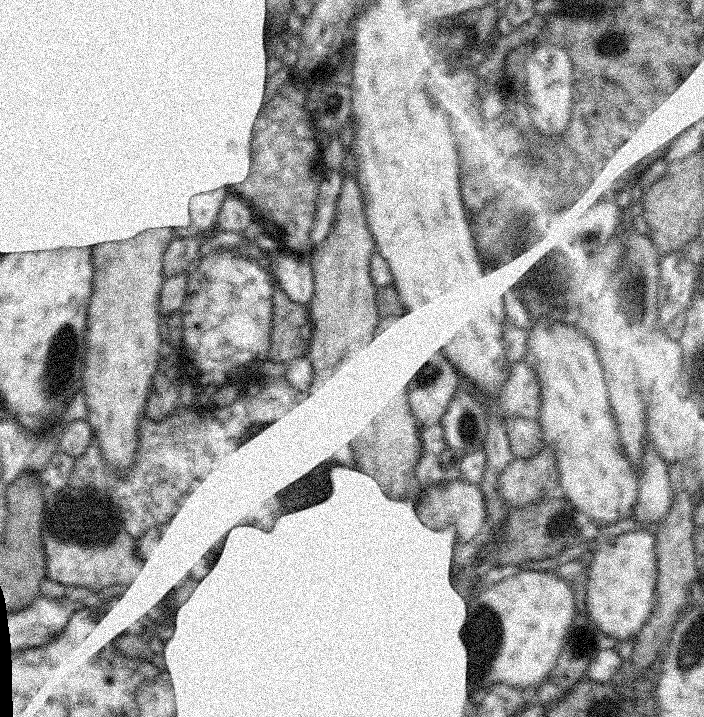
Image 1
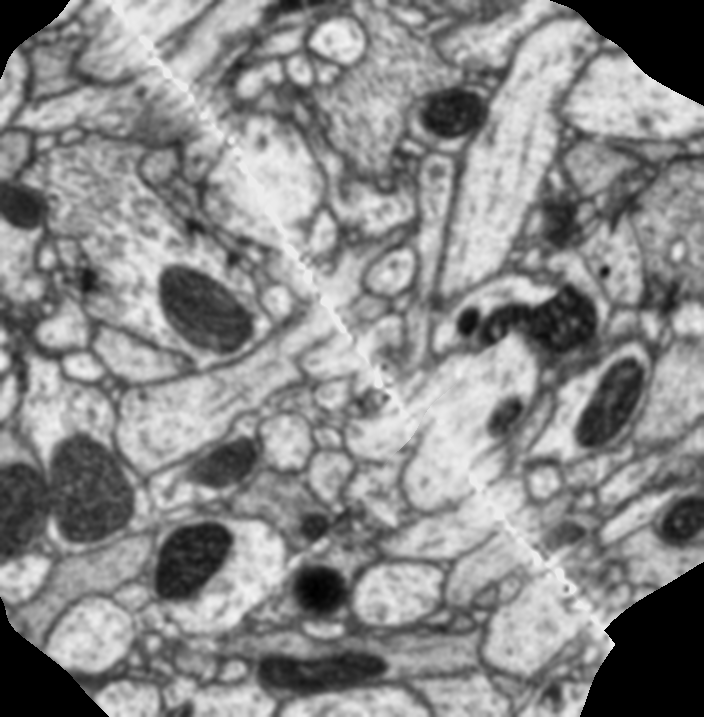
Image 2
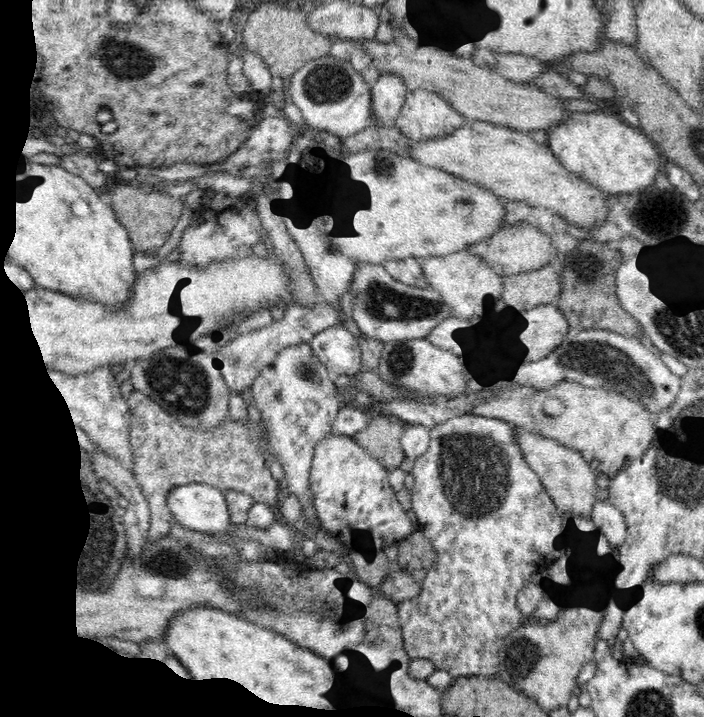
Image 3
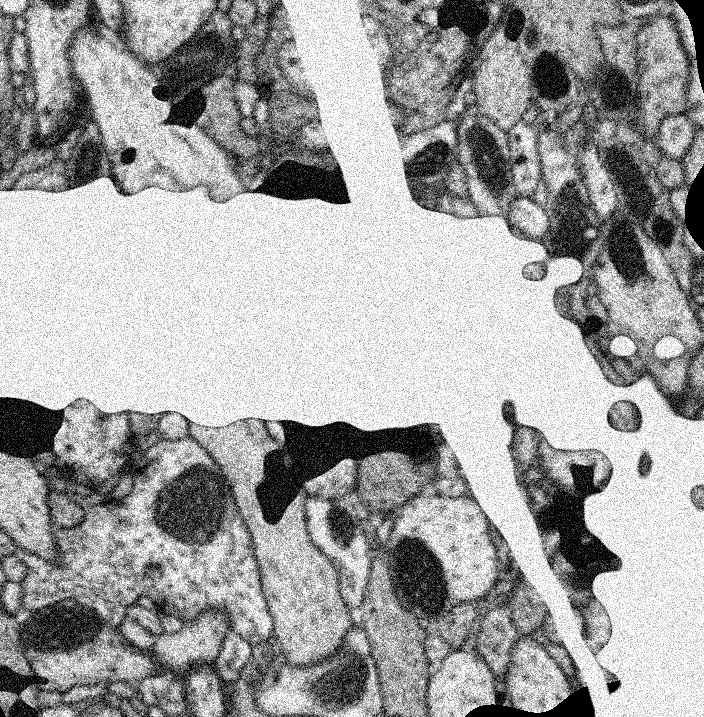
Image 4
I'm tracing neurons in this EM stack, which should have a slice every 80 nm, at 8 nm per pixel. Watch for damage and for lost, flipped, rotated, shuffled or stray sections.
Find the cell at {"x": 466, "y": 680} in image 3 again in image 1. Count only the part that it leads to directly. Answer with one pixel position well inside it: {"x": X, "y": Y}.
{"x": 11, "y": 578}

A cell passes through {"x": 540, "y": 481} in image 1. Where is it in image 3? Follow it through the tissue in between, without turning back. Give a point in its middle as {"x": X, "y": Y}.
{"x": 524, "y": 291}

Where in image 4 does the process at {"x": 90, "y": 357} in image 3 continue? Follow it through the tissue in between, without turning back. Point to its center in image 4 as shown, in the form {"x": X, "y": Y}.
{"x": 182, "y": 179}

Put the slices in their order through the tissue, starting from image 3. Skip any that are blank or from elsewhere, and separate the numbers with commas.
3, 2, 4, 1

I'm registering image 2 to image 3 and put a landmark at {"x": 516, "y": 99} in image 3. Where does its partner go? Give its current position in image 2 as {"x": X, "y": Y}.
{"x": 485, "y": 571}

